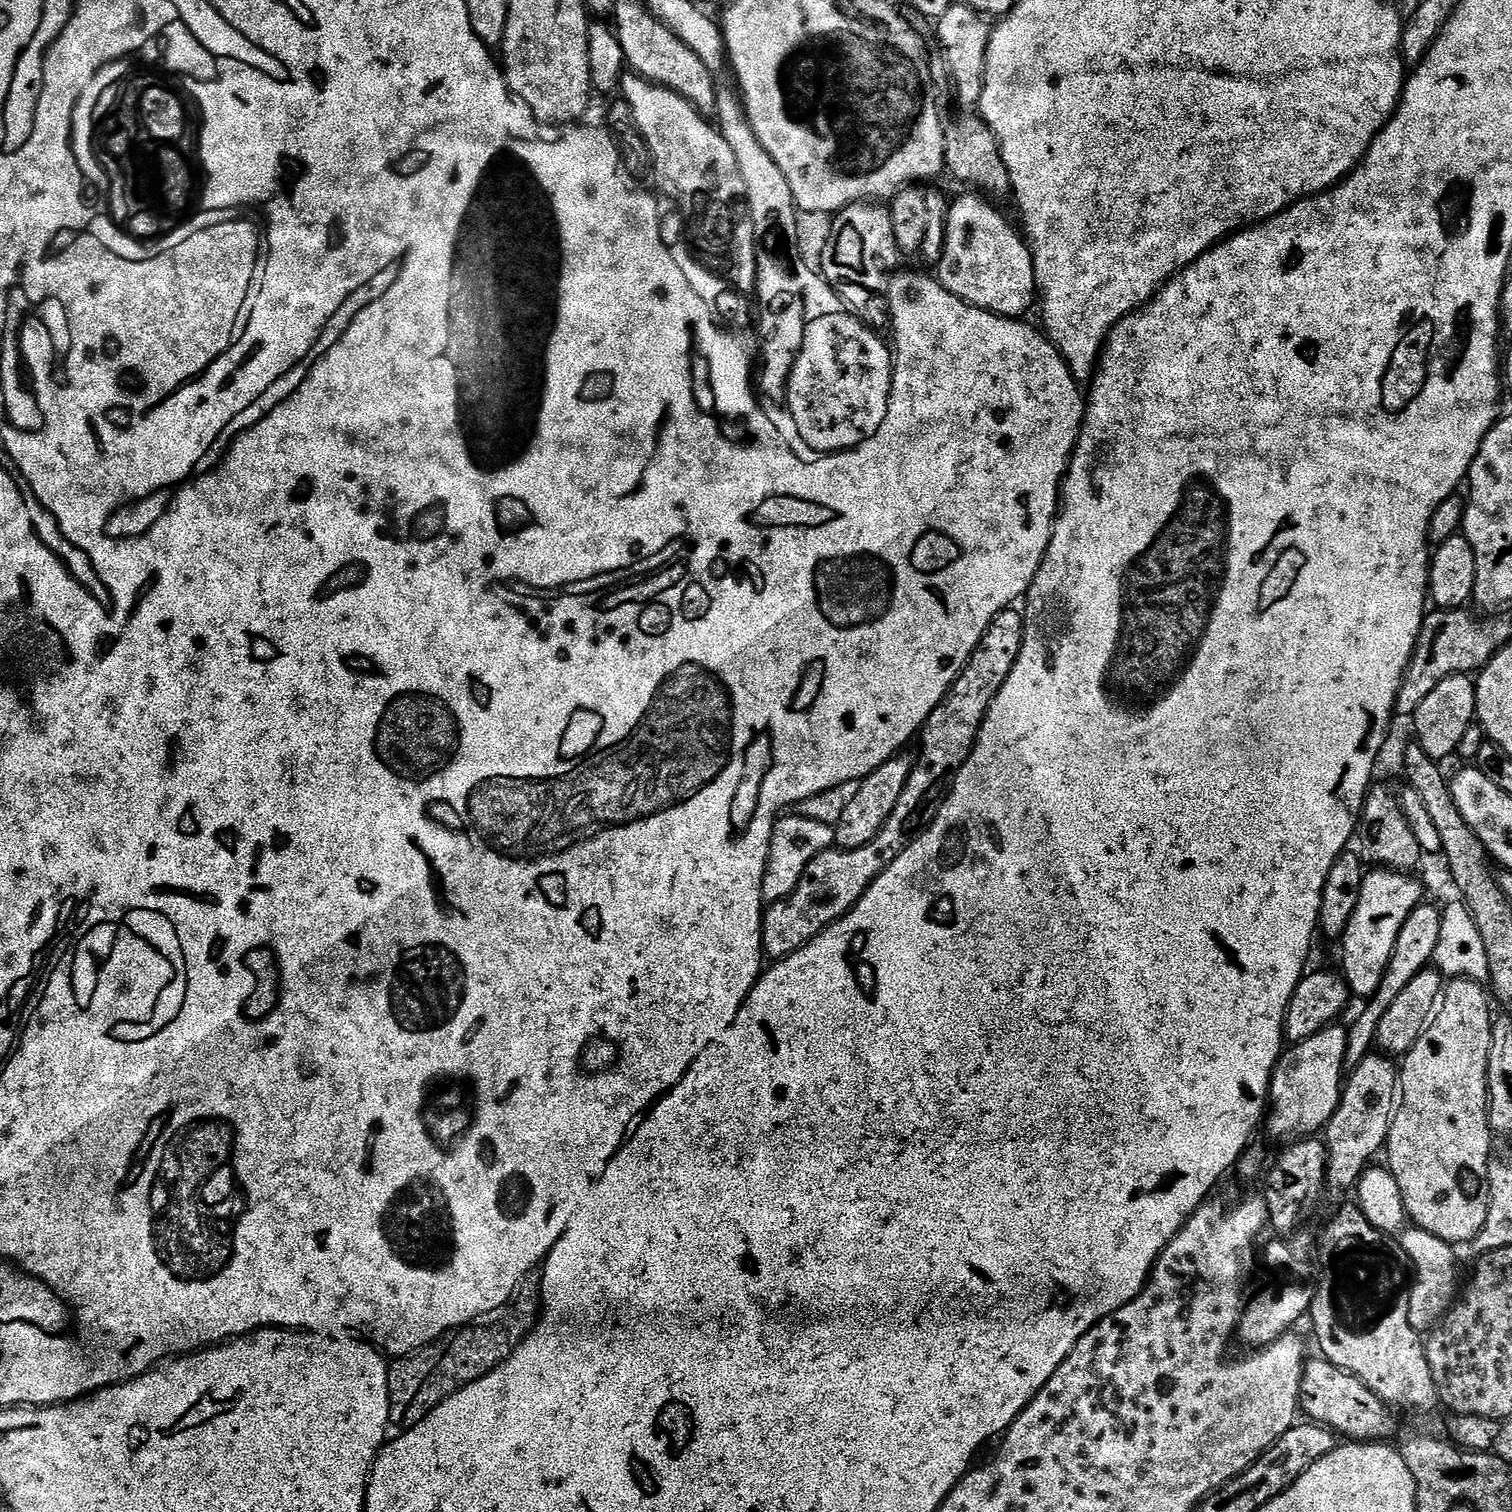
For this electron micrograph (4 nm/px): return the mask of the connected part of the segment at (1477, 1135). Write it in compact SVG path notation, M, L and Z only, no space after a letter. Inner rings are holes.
M1463 978L1453 979L1445 987L1442 993L1442 999L1428 1027L1425 1028L1424 1032L1418 1038L1416 1045L1403 1057L1402 1063L1404 1063L1404 1068L1402 1064L1398 1072L1398 1096L1400 1101L1392 1117L1392 1124L1388 1127L1388 1143L1386 1145L1388 1161L1386 1161L1386 1167L1398 1182L1398 1190L1402 1196L1407 1219L1415 1227L1426 1230L1453 1246L1461 1246L1460 1244L1466 1243L1467 1240L1468 1243L1475 1241L1477 1234L1482 1230L1482 1226L1486 1222L1486 1214L1488 1213L1488 1166L1490 1157L1493 1155L1491 1152L1494 1133L1491 1124L1488 1122L1488 1079L1486 1078L1486 1062L1490 1054L1490 1030L1492 1029L1494 1008L1490 1003L1489 993L1484 988L1485 985L1483 983Z

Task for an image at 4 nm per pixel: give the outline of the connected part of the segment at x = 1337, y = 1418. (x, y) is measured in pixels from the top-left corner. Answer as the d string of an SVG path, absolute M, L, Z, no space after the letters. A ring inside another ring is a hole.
M1309 1359L1304 1365L1302 1412L1309 1421L1331 1428L1337 1437L1352 1442L1384 1442L1396 1428L1393 1409L1382 1403L1356 1376L1343 1372L1329 1360Z

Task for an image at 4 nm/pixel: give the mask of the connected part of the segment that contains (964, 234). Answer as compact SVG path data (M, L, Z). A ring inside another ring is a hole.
M983 195L960 196L948 206L948 221L944 234L944 249L938 261L938 279L941 286L950 294L970 305L993 312L995 316L1020 318L1028 307L1033 307L1037 299L1036 275L1032 265L1032 252L1028 249L1025 237L991 204L991 199Z

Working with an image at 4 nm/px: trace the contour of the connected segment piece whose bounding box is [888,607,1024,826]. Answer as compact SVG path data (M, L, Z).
M1015 607L1002 610L990 622L988 629L982 634L978 646L972 652L967 666L960 671L960 677L952 684L952 689L944 696L944 701L935 708L930 714L930 718L924 723L923 728L918 733L918 744L920 740L920 757L916 756L912 765L912 773L894 810L890 814L888 824L920 824L927 826L932 823L936 816L934 805L947 793L950 787L950 781L956 775L956 771L964 765L968 755L972 753L972 748L976 744L976 736L980 732L982 722L986 718L988 708L994 702L998 690L1010 678L1010 670L1014 670L1014 662L1018 662L1018 654L1024 645L1024 617Z

